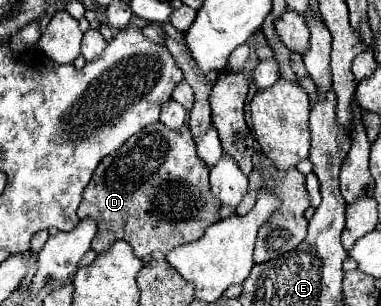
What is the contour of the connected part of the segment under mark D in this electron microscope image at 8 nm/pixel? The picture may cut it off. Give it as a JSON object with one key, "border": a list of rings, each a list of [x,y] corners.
{"border":[[[153,123],[99,163],[83,193],[79,217],[97,221],[99,227],[93,241],[97,253],[107,251],[121,239],[143,259],[153,251],[169,253],[177,245],[201,239],[205,229],[221,219],[219,207],[215,197],[211,197],[209,169],[195,153],[189,127],[167,129],[163,123]]]}

